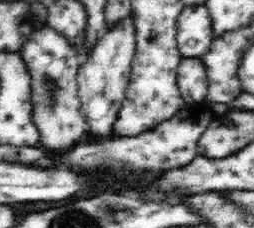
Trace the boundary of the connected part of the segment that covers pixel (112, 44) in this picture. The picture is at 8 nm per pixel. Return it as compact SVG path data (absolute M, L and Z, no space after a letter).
M123 17L107 29L107 33L94 45L87 61L78 69L78 96L81 102L81 113L88 125L88 132L93 137L109 137L113 123L123 105L125 89L129 85L130 71L136 50L135 26L133 18Z

